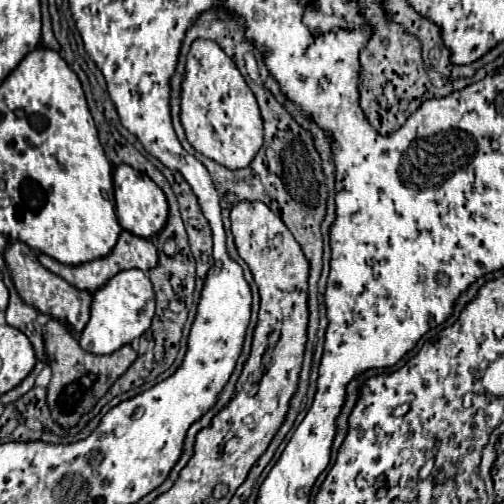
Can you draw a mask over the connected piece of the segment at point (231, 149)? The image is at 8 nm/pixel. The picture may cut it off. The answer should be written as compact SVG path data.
M196 39L186 55L180 93L180 121L188 143L216 163L240 169L248 167L262 147L262 117L254 93L246 85L236 63L210 39Z

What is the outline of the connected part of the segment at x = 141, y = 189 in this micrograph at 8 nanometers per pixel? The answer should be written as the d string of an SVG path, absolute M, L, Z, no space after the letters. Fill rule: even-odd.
M120 165L114 169L114 199L116 199L116 217L124 231L130 231L136 237L150 239L160 233L168 221L168 201L162 189L144 173L130 169L130 165Z

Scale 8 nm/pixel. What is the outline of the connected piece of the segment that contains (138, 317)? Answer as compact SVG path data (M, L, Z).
M128 269L112 277L102 289L94 293L90 307L90 321L80 335L80 347L94 355L108 355L138 339L154 317L154 289L148 275L140 269Z

